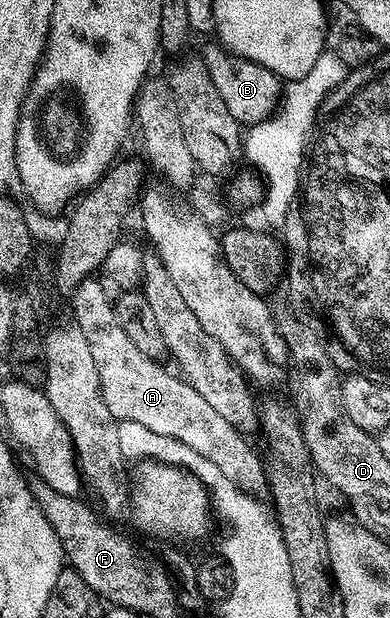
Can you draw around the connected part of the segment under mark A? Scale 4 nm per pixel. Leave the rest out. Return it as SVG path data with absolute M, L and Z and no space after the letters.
M98 278L85 280L74 292L72 303L73 319L80 326L84 338L88 338L88 347L100 374L104 403L119 422L139 424L148 431L189 444L245 492L258 494L266 488L266 465L263 457L259 453L257 456L253 446L246 441L249 439L238 432L232 422L223 418L185 378L178 374L173 376L165 368L165 363L155 362L140 352L125 333L112 296L102 289Z

